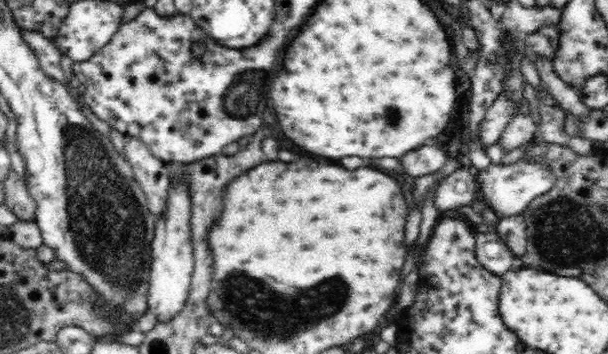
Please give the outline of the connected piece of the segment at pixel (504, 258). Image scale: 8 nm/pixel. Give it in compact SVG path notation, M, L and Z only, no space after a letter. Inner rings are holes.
M496 232L476 235L476 254L478 262L494 274L502 275L510 267L518 265L518 261Z

